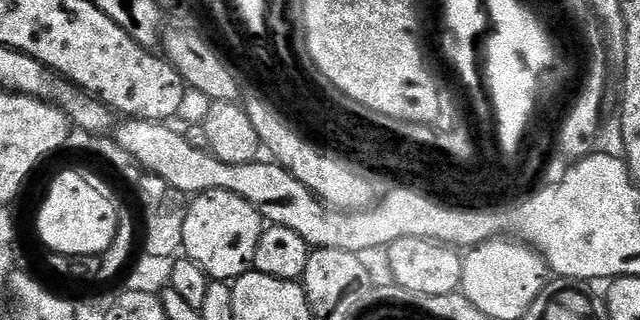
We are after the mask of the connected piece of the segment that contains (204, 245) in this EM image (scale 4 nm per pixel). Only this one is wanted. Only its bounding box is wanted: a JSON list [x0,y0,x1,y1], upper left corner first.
[182,192,263,282]

